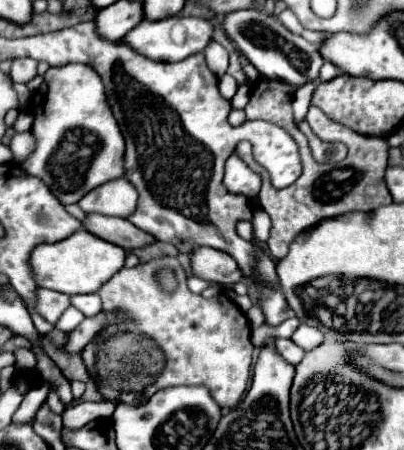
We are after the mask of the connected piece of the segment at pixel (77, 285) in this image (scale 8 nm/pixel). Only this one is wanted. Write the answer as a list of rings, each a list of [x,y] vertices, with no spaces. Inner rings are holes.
[[[78,230],[66,240],[60,240],[54,244],[42,244],[34,248],[30,266],[38,278],[40,288],[48,288],[48,290],[74,296],[74,294],[98,292],[102,284],[106,284],[118,270],[124,268],[124,260],[126,260],[124,248],[112,242],[106,242],[86,230]]]

